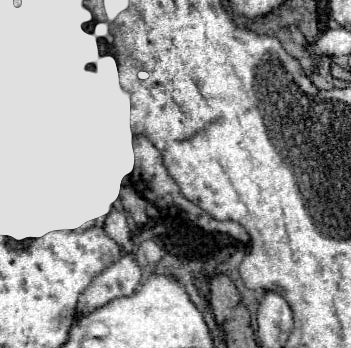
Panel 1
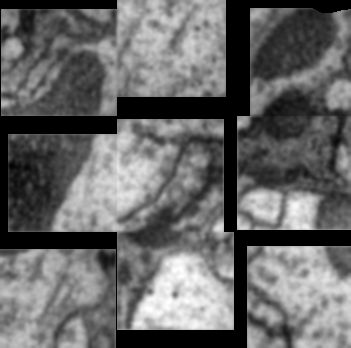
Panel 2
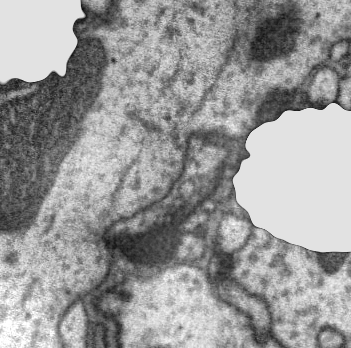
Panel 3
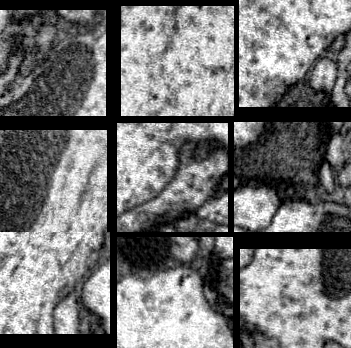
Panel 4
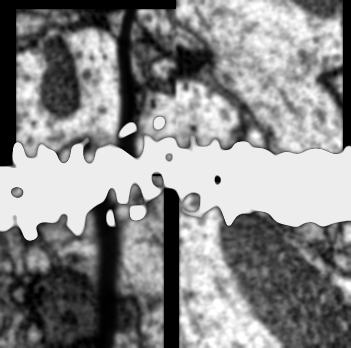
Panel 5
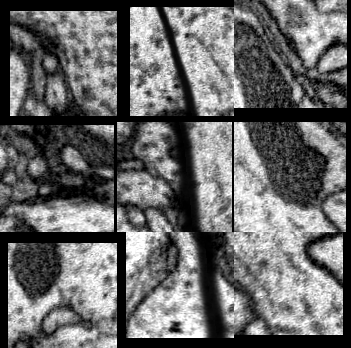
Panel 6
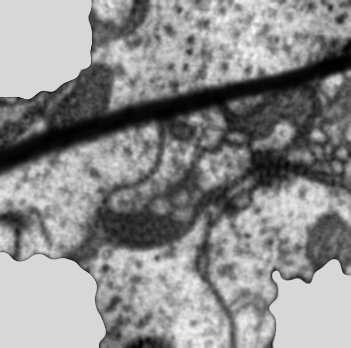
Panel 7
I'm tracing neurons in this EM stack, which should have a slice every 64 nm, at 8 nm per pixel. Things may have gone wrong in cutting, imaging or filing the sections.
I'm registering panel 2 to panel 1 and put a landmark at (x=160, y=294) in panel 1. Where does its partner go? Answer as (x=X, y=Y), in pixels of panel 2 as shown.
(x=190, y=276)

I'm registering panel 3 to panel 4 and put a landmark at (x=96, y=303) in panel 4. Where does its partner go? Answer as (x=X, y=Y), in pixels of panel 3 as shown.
(x=101, y=314)

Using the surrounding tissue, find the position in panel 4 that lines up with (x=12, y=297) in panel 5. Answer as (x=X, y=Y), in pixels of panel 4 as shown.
(x=341, y=126)

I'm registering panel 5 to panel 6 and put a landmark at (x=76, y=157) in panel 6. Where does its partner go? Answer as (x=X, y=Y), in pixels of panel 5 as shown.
(x=76, y=321)

